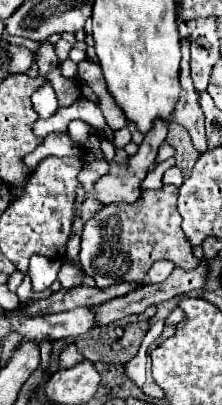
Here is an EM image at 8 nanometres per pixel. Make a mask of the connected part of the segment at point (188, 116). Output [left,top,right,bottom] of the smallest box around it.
[172,39,206,153]

